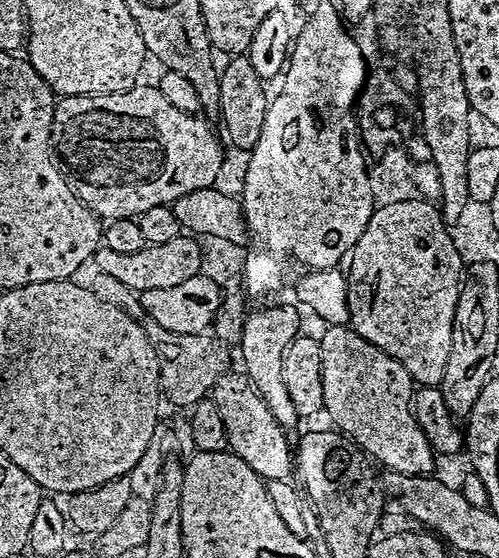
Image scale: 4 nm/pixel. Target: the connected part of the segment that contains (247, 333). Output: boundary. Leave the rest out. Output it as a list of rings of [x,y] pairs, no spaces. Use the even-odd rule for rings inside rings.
[[[260,308],[257,312],[249,311],[245,315],[242,338],[238,345],[240,356],[244,359],[243,371],[248,373],[254,386],[258,386],[258,392],[262,394],[262,398],[266,398],[266,404],[270,406],[270,412],[286,430],[292,430],[300,420],[286,386],[286,378],[283,377],[284,355],[290,342],[294,342],[294,338],[301,335],[301,332],[300,316],[294,309]]]

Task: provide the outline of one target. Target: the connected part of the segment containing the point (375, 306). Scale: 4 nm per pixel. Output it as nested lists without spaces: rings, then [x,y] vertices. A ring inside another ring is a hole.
[[[423,198],[377,207],[370,222],[366,222],[366,230],[362,230],[362,238],[353,246],[347,264],[350,327],[366,342],[402,362],[417,385],[439,385],[446,374],[446,358],[450,358],[454,314],[466,276],[466,263],[460,257],[444,213],[431,199]]]

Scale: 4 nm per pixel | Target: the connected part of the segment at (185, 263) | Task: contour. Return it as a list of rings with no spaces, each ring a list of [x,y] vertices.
[[[188,234],[170,238],[170,242],[147,244],[134,254],[122,254],[101,246],[96,249],[94,257],[94,264],[97,264],[95,267],[99,272],[118,278],[118,282],[140,293],[146,290],[158,290],[165,286],[178,286],[179,283],[186,282],[186,278],[201,275],[203,263],[204,249],[201,241]]]

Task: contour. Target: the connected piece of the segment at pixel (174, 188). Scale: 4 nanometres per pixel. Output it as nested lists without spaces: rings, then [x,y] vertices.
[[[137,83],[136,87],[130,90],[122,90],[114,94],[102,94],[99,92],[93,96],[62,96],[56,101],[54,122],[52,123],[52,147],[61,165],[66,169],[67,175],[76,189],[76,195],[104,222],[117,220],[118,218],[135,218],[154,206],[162,206],[163,204],[171,206],[178,198],[182,198],[182,194],[190,194],[194,190],[213,187],[217,183],[216,179],[219,178],[220,171],[224,168],[225,145],[222,140],[222,145],[220,145],[220,140],[216,137],[215,130],[212,129],[215,127],[203,115],[187,112],[186,110],[178,110],[178,106],[172,105],[160,93],[159,87],[152,85],[151,88],[150,85],[144,83]]]

